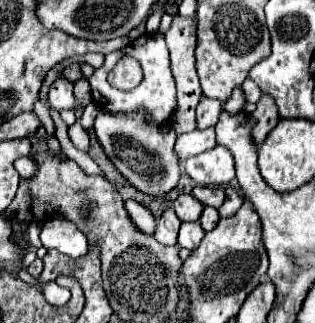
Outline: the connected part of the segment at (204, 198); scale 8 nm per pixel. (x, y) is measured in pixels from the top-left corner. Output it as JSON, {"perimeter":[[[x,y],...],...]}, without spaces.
{"perimeter":[[[196,186],[192,190],[192,196],[198,198],[204,206],[220,208],[224,202],[224,188],[222,186]]]}

